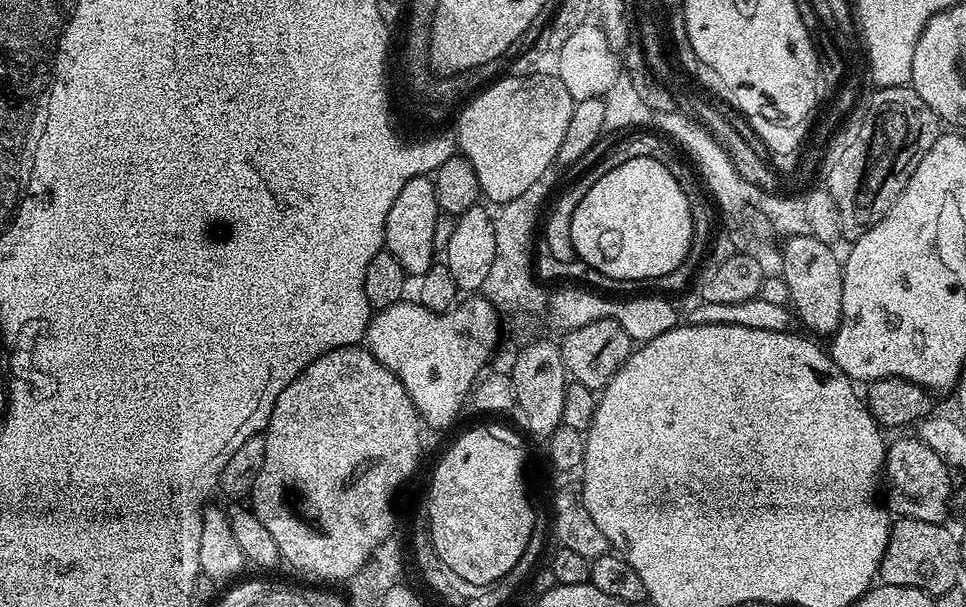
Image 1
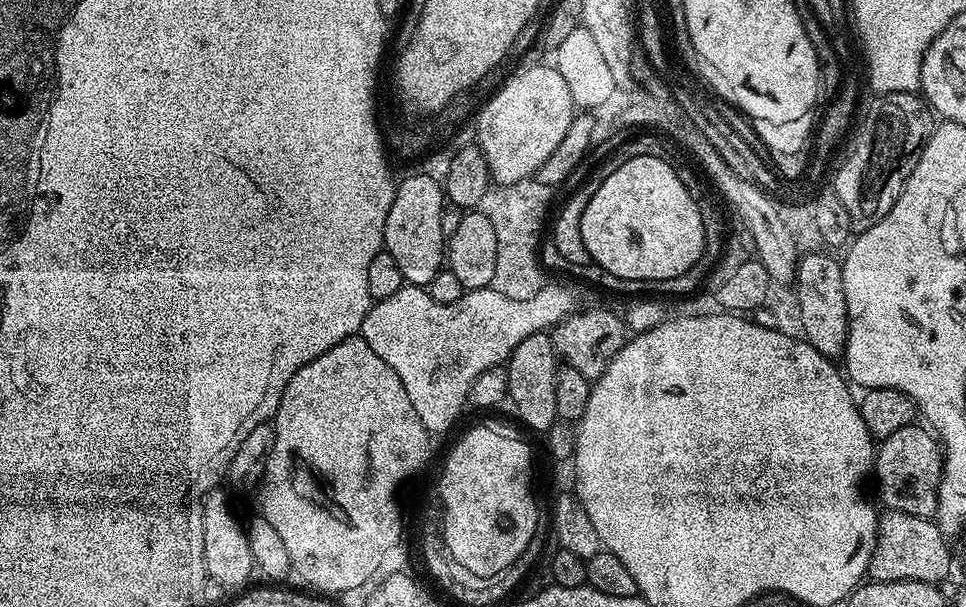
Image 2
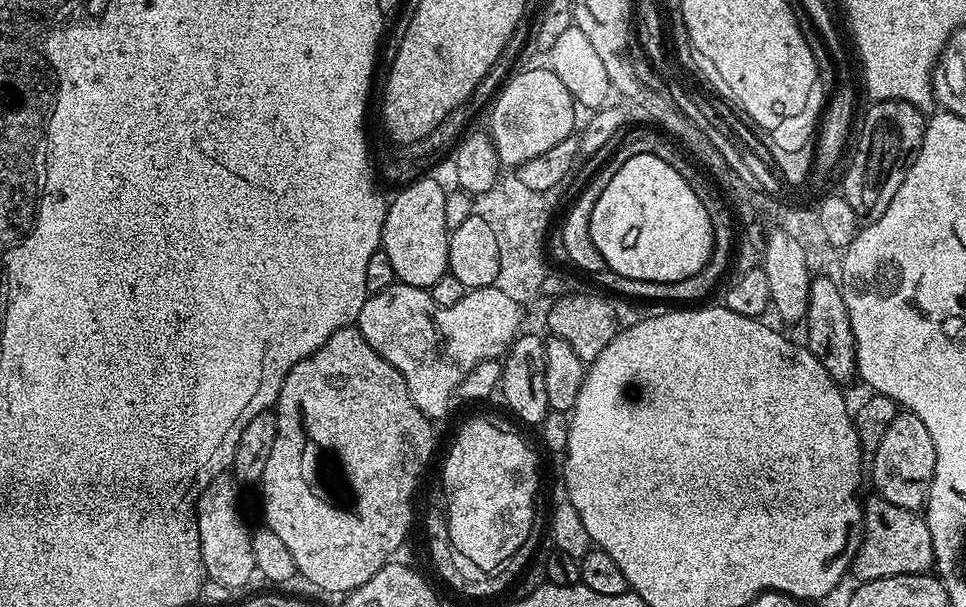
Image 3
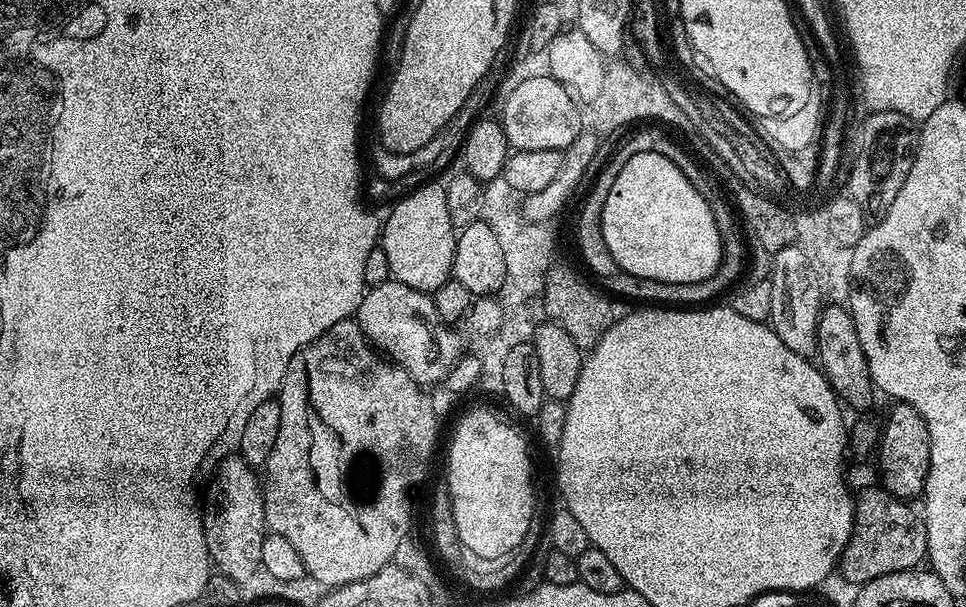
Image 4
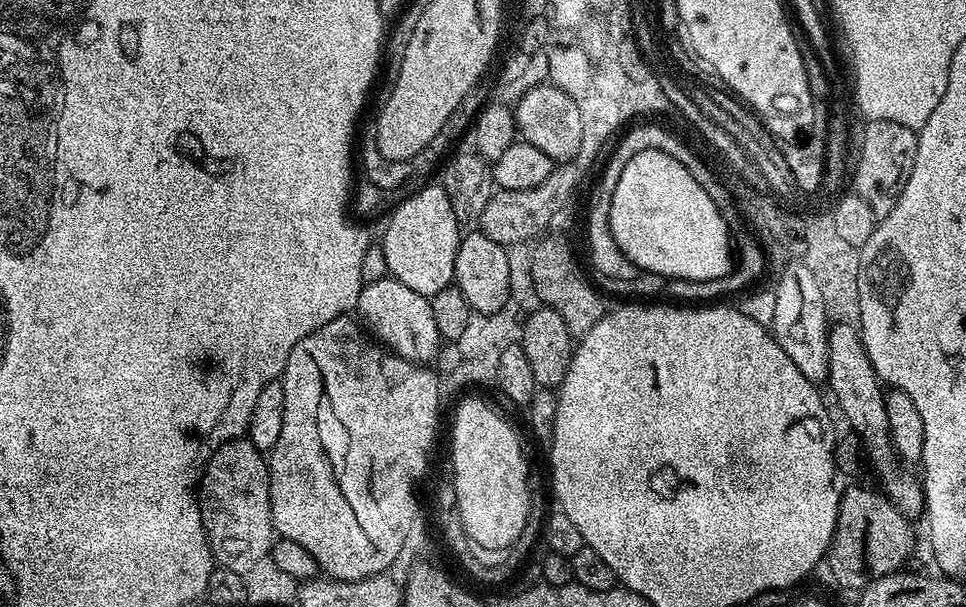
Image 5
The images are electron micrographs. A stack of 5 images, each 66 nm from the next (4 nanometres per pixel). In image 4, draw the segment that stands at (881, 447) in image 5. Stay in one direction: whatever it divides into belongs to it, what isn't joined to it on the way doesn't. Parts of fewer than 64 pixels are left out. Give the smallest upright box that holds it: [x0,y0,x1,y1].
[815,302,874,407]

